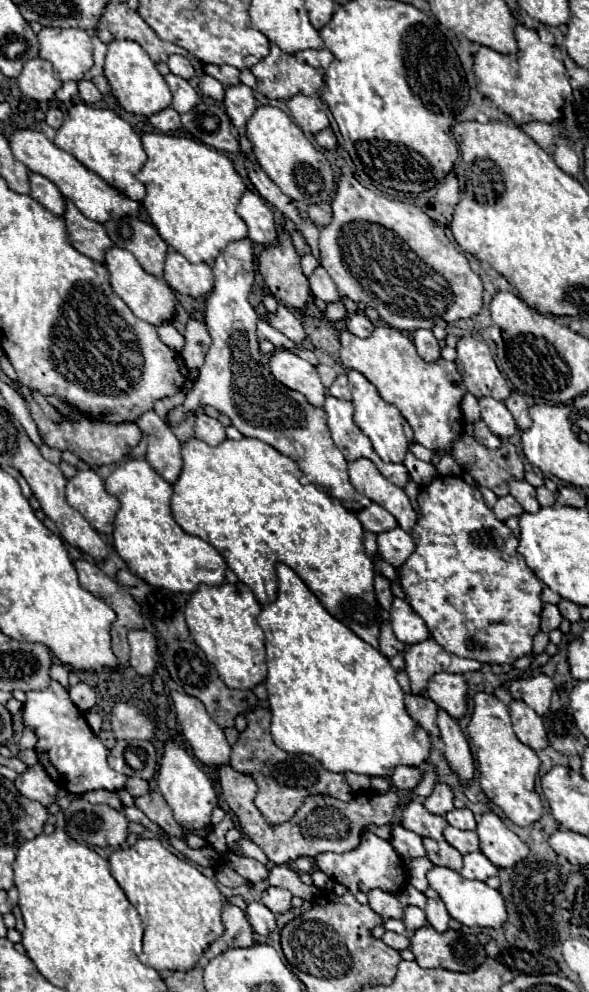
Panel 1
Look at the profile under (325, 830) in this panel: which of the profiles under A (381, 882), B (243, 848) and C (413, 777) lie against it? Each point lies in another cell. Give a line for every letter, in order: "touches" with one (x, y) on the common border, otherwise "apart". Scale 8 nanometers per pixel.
A: touches (344, 851)
B: touches (259, 847)
C: touches (396, 789)

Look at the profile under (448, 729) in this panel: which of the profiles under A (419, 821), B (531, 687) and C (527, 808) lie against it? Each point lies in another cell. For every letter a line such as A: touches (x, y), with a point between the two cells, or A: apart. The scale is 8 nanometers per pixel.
A: apart
B: apart
C: touches (469, 742)

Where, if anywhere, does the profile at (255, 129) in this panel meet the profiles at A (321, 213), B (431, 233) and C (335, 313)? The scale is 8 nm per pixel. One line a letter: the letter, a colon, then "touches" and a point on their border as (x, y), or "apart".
A: touches (316, 203)
B: touches (334, 193)
C: apart

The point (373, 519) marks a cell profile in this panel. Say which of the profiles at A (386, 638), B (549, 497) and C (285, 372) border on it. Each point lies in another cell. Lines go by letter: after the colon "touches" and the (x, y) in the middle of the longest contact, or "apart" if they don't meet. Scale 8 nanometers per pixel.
A: apart
B: apart
C: apart

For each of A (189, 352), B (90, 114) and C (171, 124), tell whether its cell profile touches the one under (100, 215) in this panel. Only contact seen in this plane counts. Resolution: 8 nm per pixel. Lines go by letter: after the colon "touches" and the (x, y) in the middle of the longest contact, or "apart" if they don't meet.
A: apart
B: touches (95, 173)
C: apart

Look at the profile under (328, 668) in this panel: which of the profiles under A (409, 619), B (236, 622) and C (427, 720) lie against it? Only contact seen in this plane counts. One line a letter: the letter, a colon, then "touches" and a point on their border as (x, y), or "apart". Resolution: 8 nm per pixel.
A: apart
B: touches (264, 643)
C: touches (413, 718)

